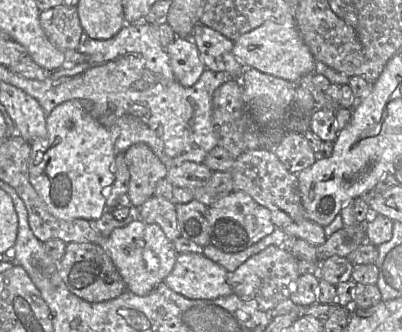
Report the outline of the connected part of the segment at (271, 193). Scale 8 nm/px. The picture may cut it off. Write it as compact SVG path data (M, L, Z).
M268 150L247 151L235 159L230 172L233 175L234 190L250 196L258 205L268 209L275 227L283 230L288 237L304 240L315 247L325 243L327 237L324 227L306 217L301 202L297 174L289 172L273 152Z

